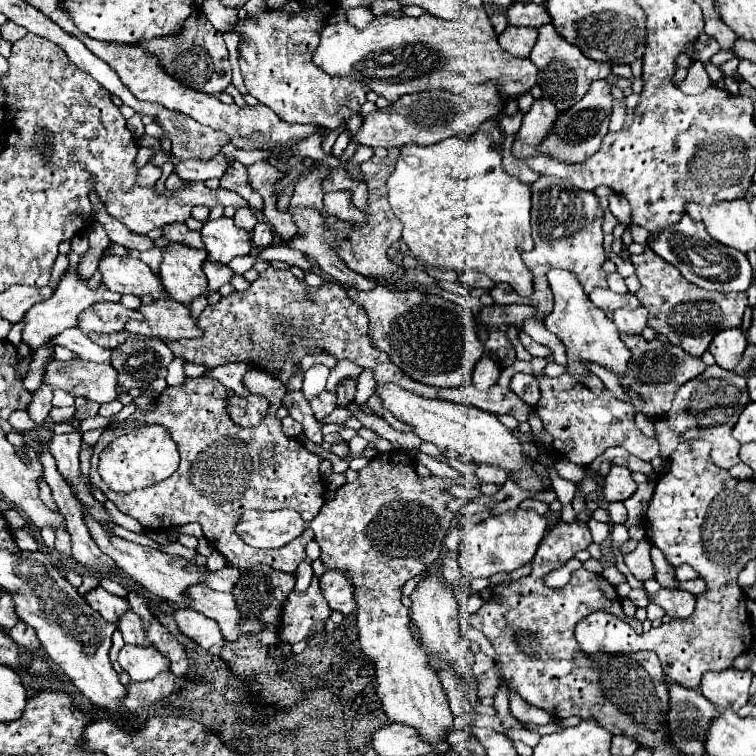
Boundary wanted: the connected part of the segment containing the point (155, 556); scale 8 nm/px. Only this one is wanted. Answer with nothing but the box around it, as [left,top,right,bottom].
[84,514,206,604]

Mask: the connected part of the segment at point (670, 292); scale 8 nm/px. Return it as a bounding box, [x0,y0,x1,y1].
[630,246,748,356]

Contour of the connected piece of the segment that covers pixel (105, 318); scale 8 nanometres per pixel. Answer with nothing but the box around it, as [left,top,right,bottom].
[80,302,144,334]

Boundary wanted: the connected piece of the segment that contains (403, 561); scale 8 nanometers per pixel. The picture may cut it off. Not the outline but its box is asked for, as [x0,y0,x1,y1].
[310,450,480,742]

